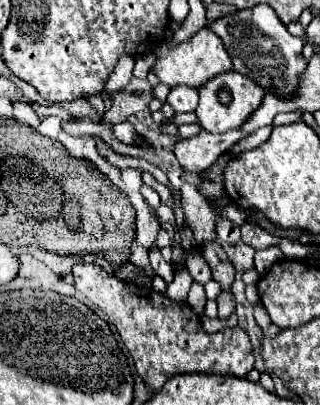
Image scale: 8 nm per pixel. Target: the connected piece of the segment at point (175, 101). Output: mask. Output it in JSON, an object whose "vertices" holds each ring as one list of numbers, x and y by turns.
{"vertices":[[181,84,181,86,171,88,171,92,167,96,167,102,171,104,171,108,175,112,195,112,199,96,197,96,195,88]]}

